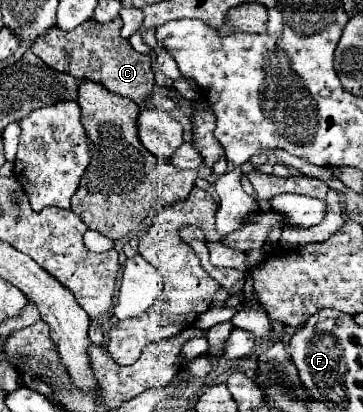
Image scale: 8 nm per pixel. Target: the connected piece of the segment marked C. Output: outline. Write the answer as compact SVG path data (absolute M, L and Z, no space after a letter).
M120 17L112 19L110 23L84 21L72 31L50 27L44 35L40 35L32 43L30 49L48 67L68 73L76 79L90 79L90 81L102 83L108 91L116 95L124 95L142 107L154 89L154 73L150 67L150 55L142 55L134 51L132 45L120 37L120 29L122 29Z

